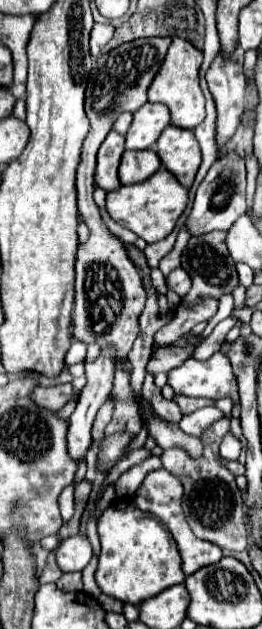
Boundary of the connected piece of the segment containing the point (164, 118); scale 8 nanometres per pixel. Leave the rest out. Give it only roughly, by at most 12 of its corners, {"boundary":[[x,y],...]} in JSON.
{"boundary":[[146,102],[134,112],[128,150],[154,148],[170,124],[168,106]]}

